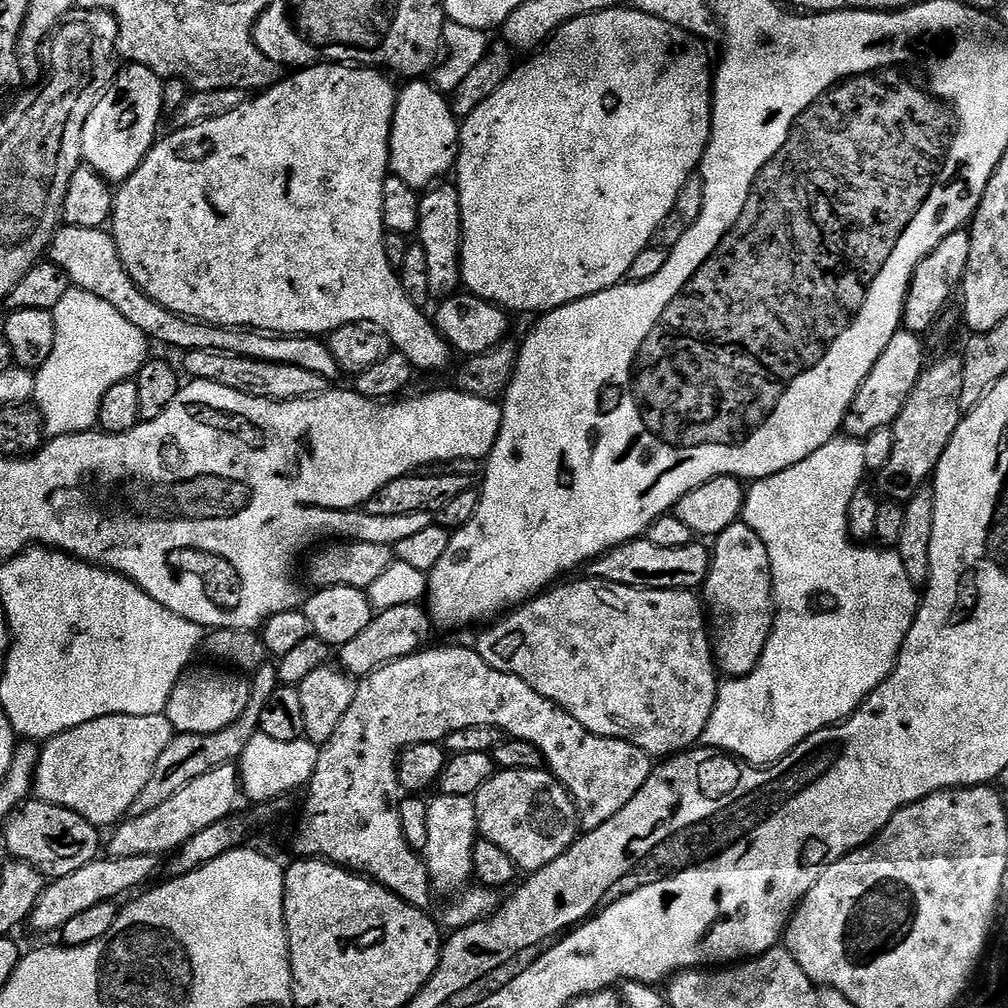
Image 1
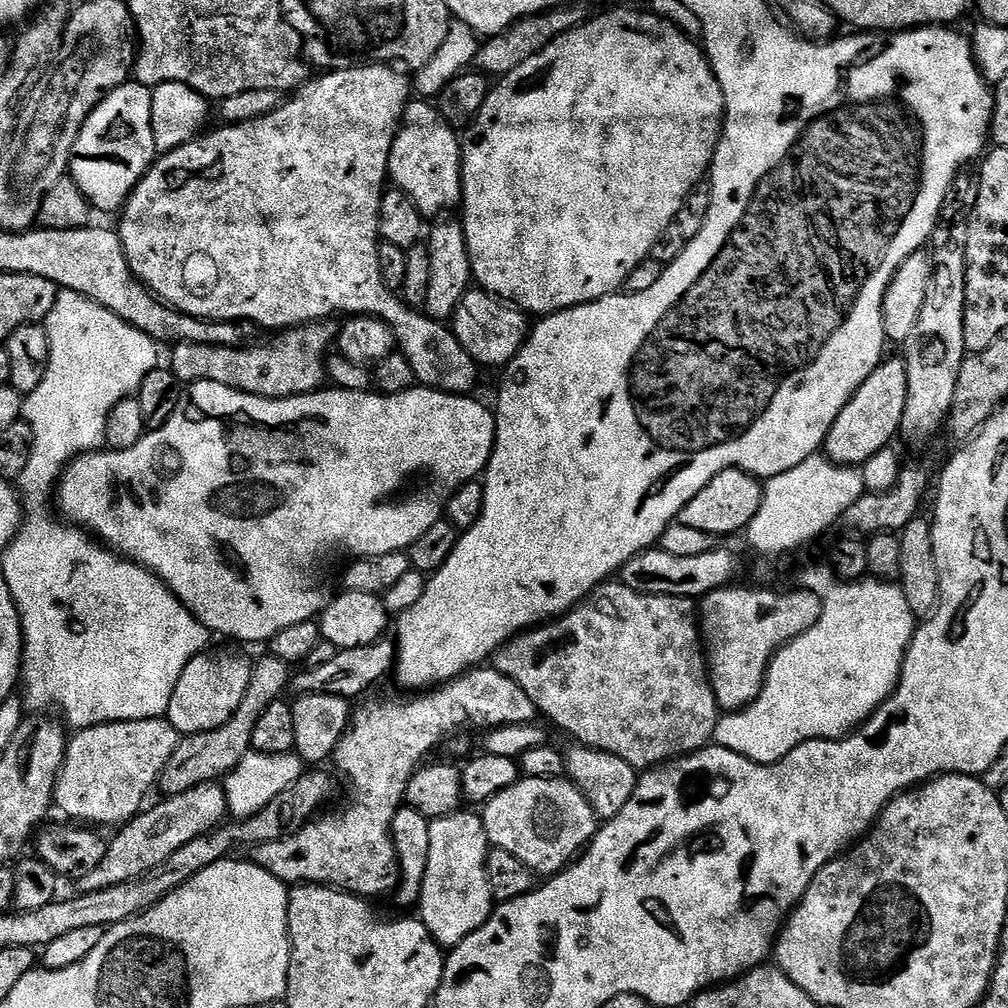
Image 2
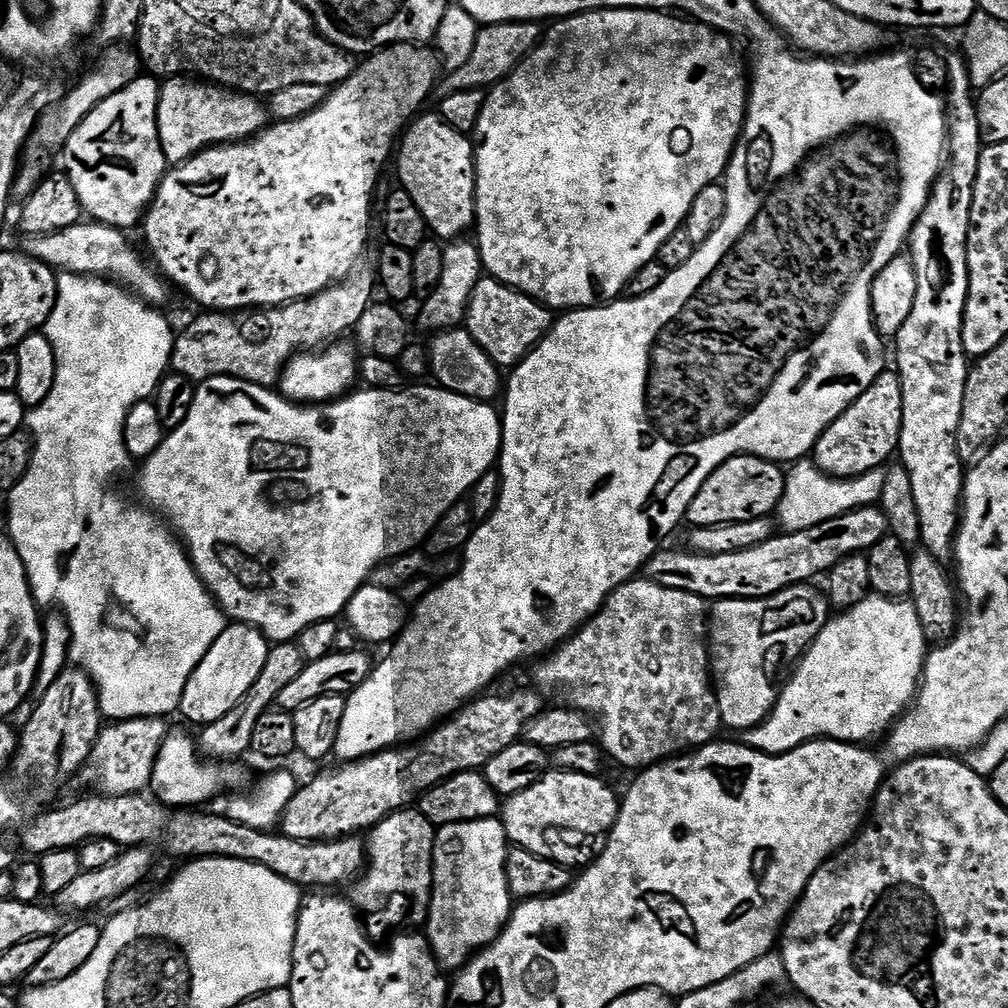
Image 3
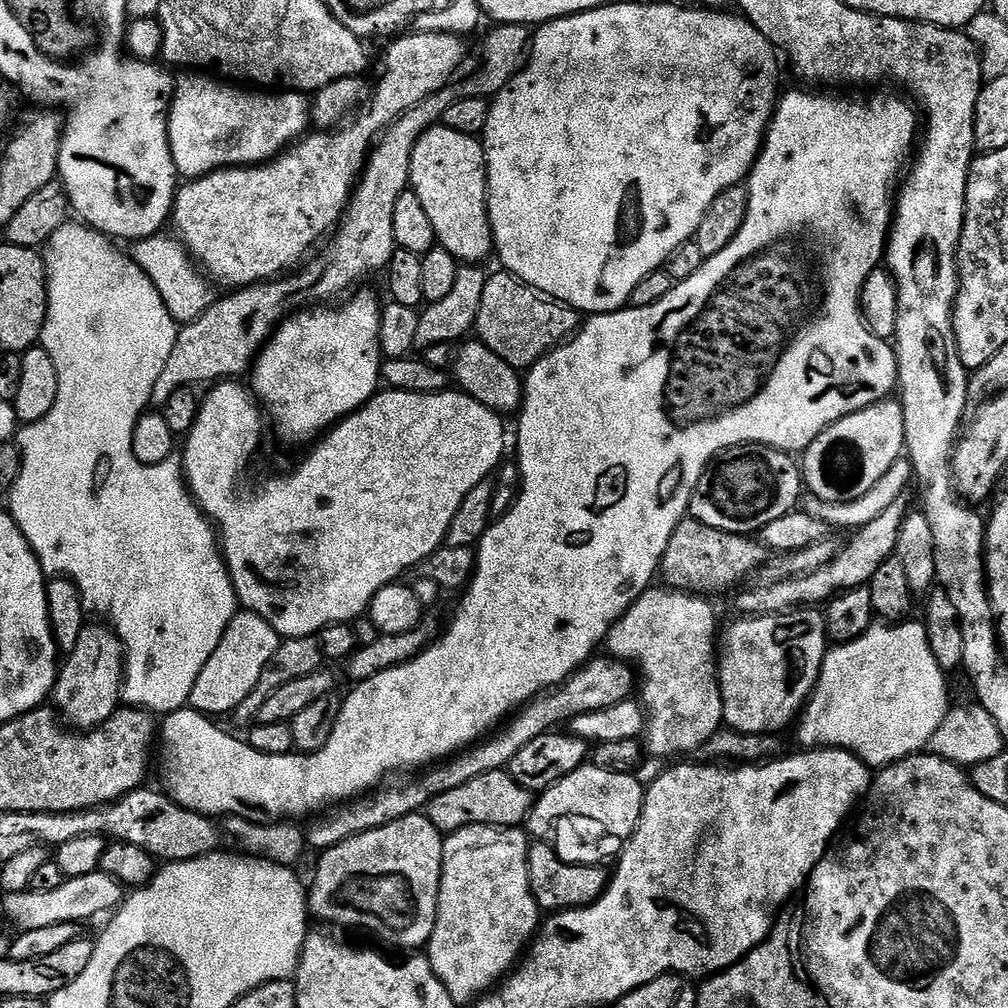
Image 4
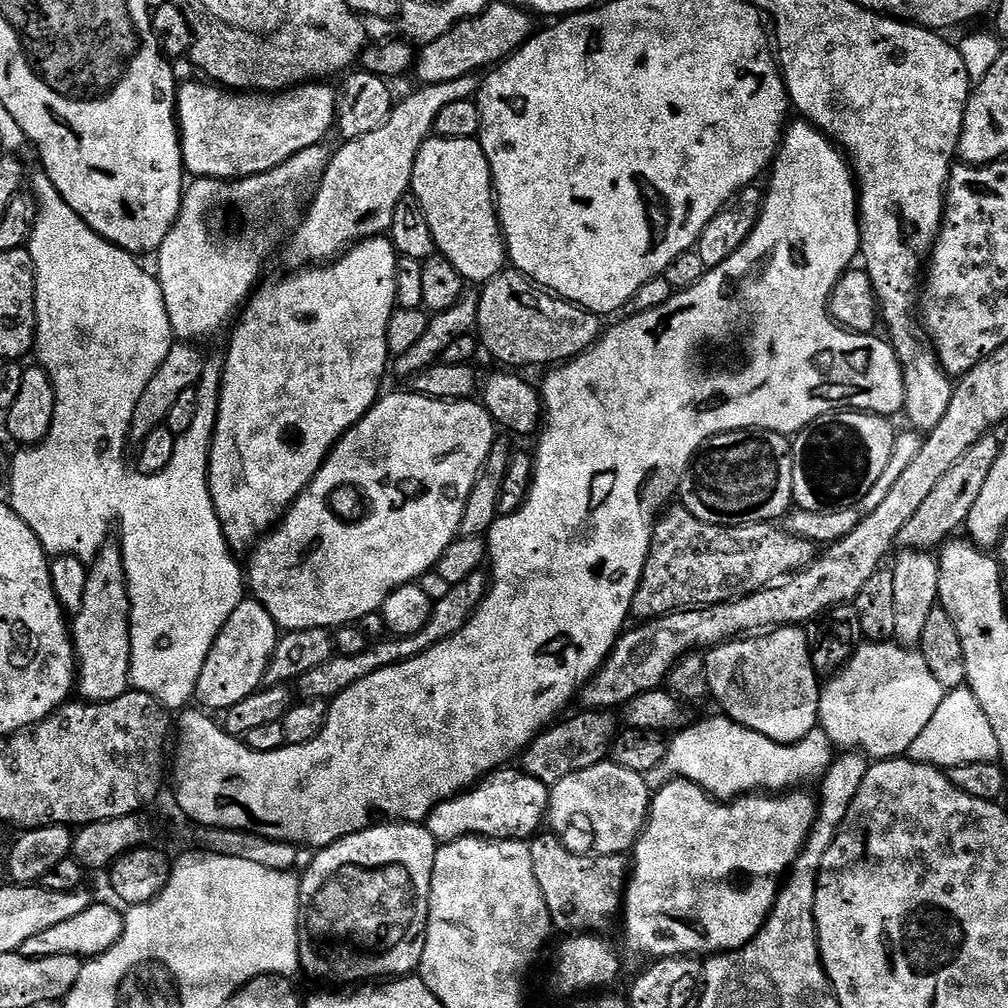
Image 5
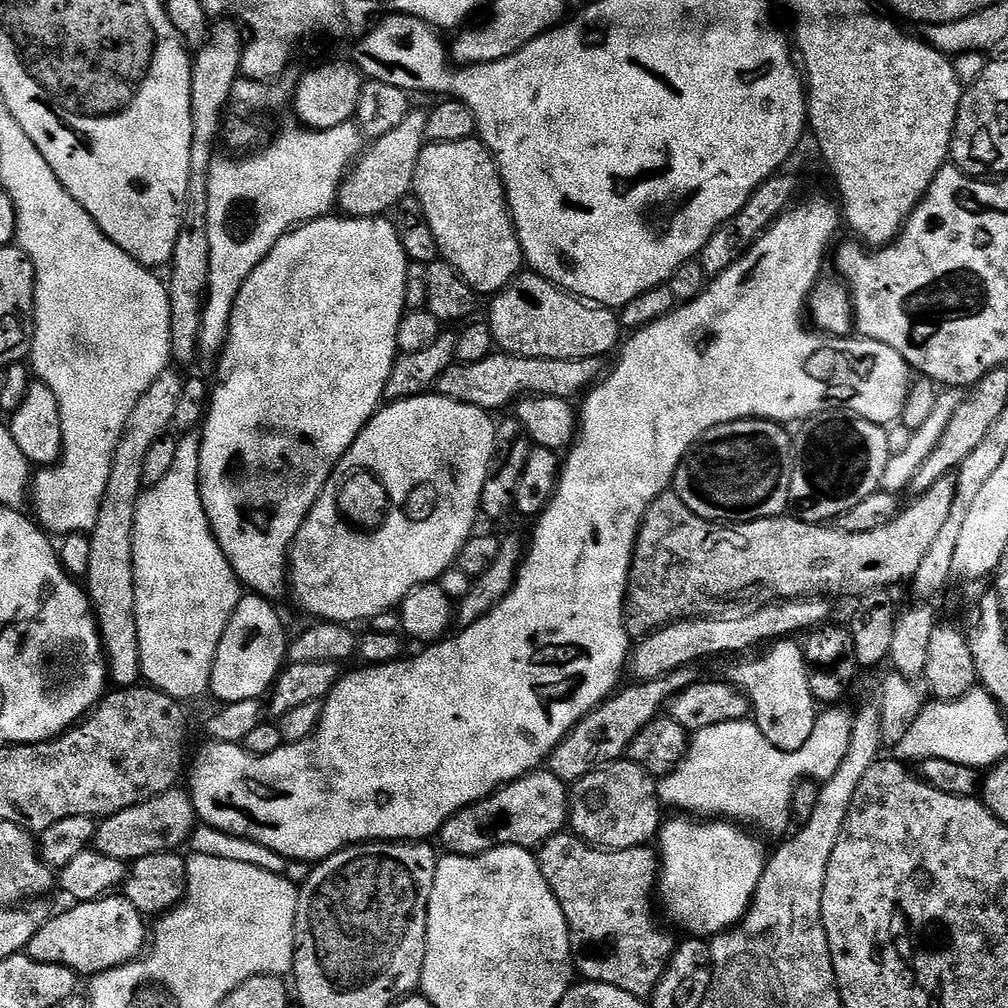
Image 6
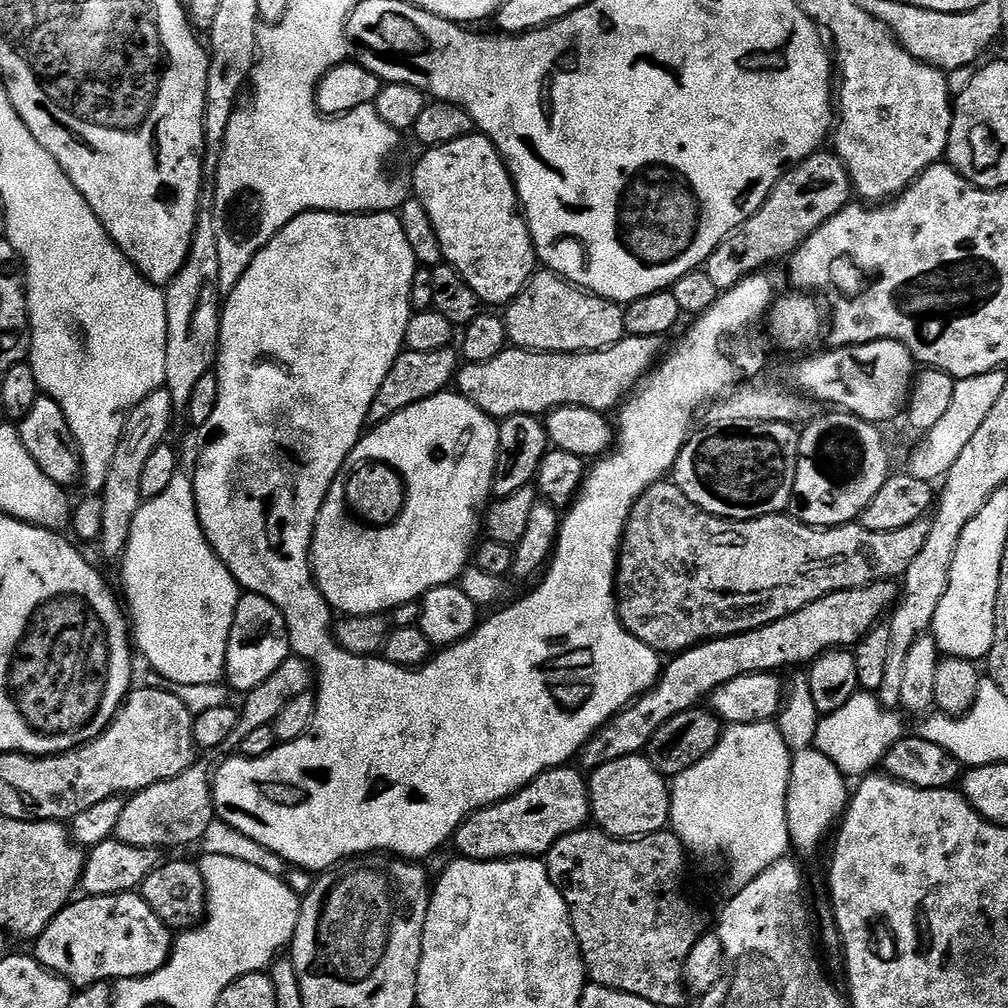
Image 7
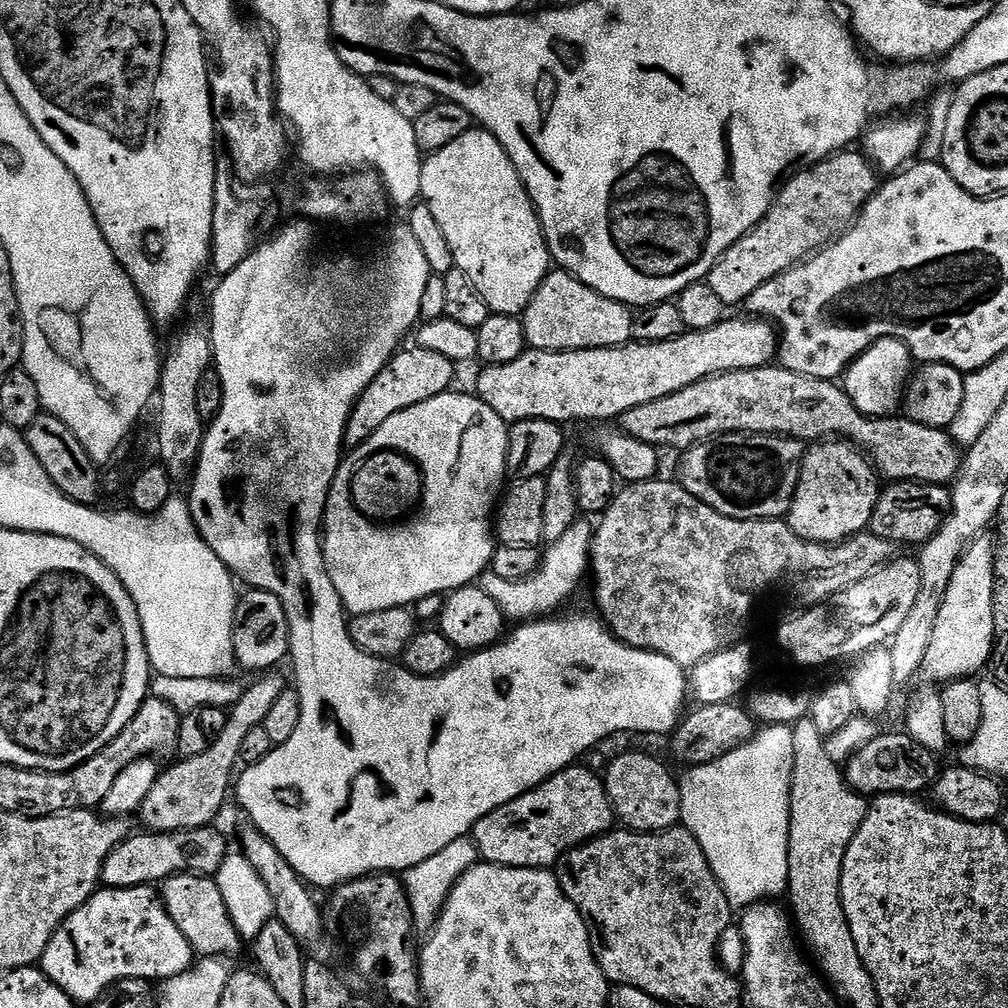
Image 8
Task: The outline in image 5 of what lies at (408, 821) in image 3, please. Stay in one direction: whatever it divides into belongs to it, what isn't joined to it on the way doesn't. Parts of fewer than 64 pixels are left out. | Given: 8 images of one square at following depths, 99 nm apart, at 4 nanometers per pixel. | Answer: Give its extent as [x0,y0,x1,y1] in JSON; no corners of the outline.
[300,822,438,986]

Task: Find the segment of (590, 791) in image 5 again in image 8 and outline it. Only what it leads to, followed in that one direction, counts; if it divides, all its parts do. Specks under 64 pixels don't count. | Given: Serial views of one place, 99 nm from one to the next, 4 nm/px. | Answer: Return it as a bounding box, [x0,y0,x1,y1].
[603,752,680,832]

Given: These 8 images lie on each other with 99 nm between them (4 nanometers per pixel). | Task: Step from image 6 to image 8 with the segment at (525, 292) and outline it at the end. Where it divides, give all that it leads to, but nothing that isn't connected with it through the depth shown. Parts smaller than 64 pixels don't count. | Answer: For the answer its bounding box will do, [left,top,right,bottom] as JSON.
[522,270,632,352]

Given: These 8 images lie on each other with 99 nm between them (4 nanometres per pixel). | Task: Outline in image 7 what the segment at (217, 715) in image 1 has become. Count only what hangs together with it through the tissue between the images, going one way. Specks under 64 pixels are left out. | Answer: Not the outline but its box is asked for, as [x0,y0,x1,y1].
[224,592,291,693]

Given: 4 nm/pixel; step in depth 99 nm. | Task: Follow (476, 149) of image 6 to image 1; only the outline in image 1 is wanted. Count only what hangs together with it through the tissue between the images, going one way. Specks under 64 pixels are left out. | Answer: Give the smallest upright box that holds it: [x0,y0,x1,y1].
[390,78,460,190]

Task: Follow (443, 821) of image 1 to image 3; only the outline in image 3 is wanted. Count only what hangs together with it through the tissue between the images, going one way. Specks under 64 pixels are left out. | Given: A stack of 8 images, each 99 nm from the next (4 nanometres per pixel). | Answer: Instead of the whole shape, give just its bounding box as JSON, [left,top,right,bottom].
[426,816,514,961]

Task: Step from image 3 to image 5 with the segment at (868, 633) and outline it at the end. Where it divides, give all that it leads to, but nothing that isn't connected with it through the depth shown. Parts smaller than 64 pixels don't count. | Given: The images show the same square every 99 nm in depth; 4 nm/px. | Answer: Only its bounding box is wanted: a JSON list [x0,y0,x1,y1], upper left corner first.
[819,642,946,761]

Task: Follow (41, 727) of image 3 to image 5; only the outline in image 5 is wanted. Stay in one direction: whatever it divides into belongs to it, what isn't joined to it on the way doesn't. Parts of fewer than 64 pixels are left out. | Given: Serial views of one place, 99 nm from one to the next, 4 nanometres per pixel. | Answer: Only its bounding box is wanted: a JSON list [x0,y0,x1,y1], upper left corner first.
[70,543,132,702]

